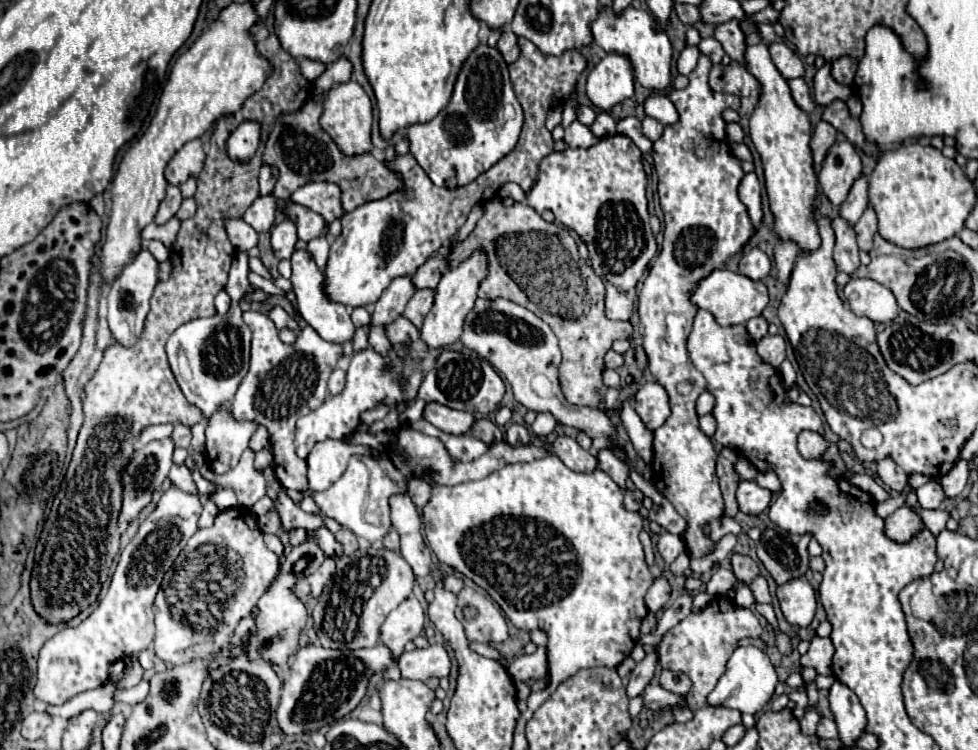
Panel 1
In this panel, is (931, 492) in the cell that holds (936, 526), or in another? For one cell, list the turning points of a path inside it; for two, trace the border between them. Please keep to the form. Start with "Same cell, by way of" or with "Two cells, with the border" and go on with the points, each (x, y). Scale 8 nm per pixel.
Two cells, with the border (917, 504), (919, 504), (919, 506), (922, 506), (924, 509), (927, 510), (934, 510), (944, 507)

